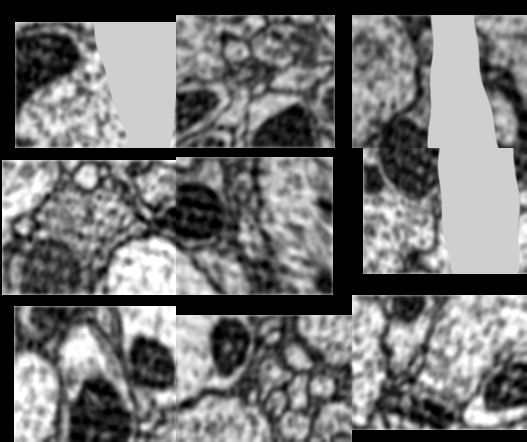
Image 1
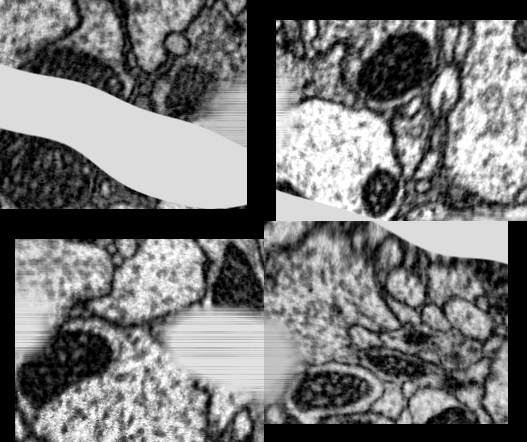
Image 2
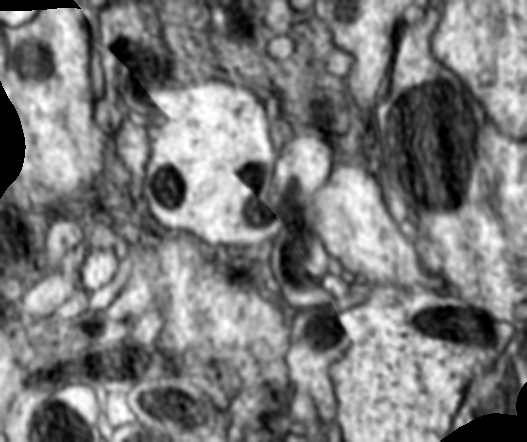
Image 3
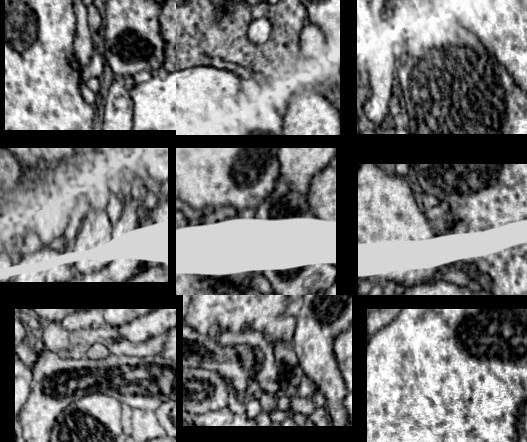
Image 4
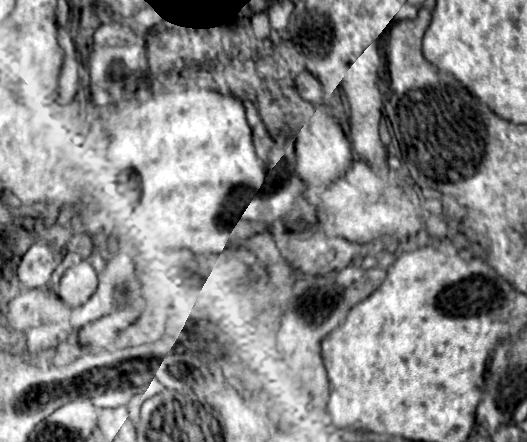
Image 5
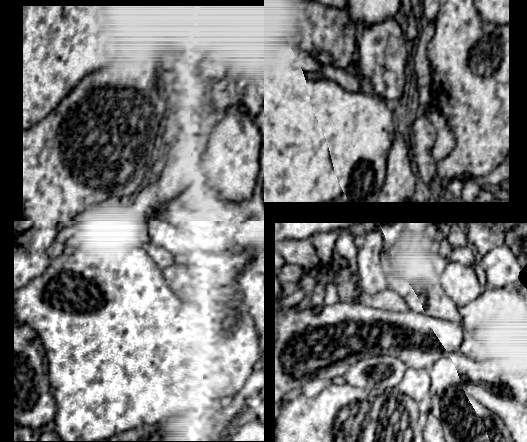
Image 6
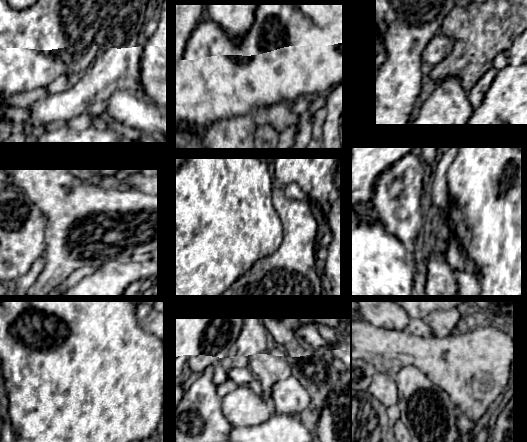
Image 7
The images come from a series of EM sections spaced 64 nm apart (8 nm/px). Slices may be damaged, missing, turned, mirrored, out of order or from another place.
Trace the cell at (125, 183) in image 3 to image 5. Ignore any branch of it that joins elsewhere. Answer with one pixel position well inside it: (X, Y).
(101, 222)

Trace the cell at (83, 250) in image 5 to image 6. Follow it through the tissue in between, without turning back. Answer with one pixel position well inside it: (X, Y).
(456, 237)

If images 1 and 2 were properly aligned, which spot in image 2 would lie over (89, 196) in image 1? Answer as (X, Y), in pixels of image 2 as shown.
(236, 22)

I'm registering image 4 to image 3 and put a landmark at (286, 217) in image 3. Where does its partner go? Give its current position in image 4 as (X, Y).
(291, 202)

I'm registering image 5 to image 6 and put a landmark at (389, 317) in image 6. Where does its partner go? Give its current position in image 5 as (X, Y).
(139, 351)

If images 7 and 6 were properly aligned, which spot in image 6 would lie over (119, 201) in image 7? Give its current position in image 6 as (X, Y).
(323, 311)

